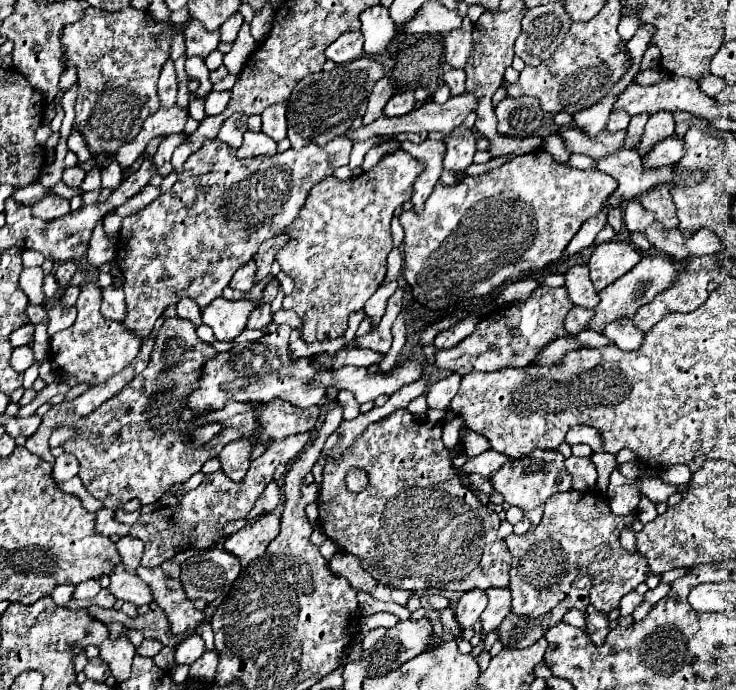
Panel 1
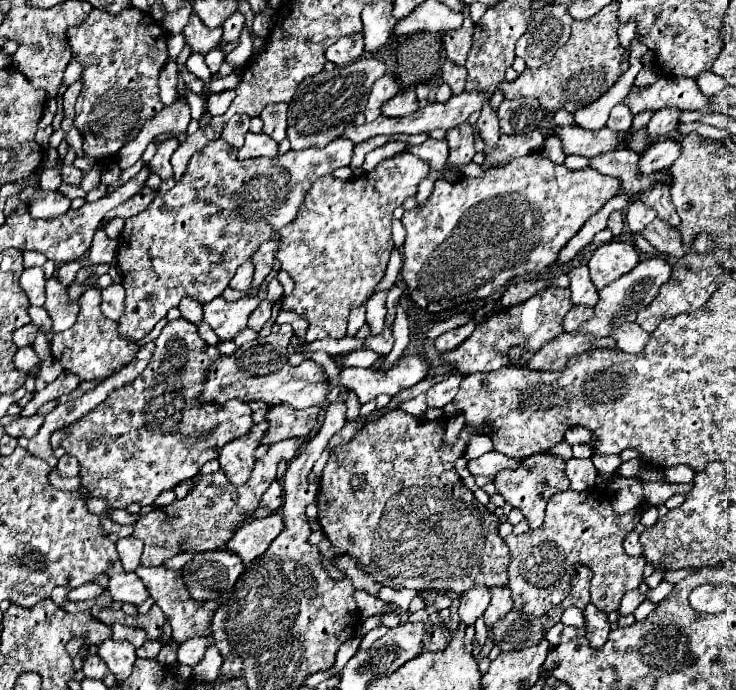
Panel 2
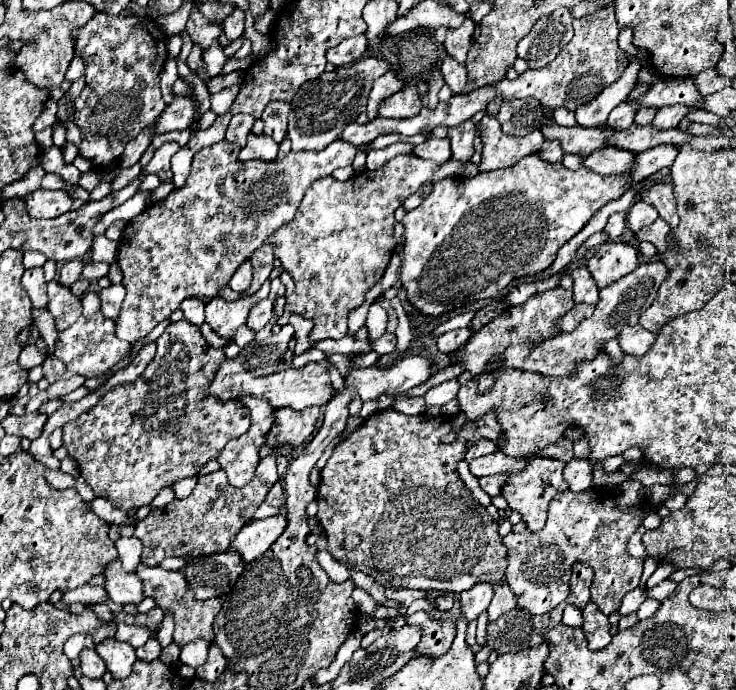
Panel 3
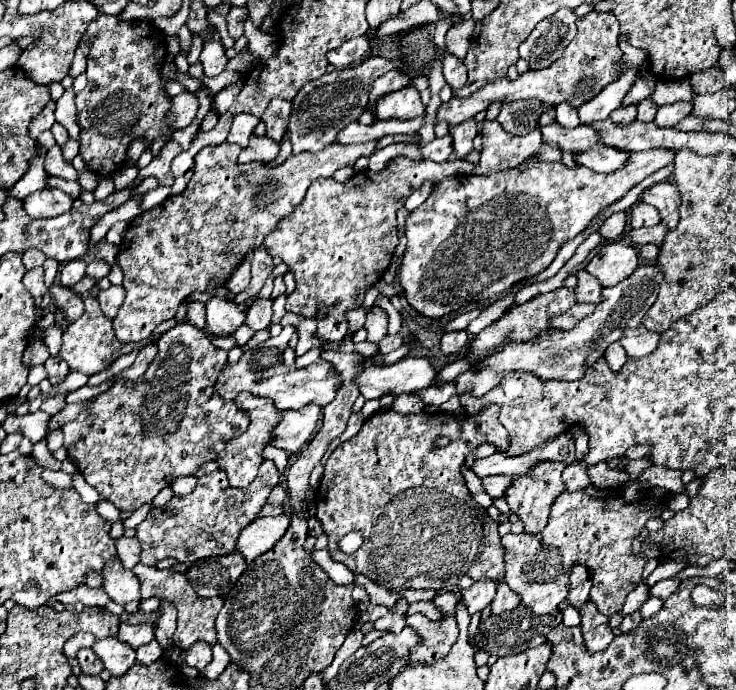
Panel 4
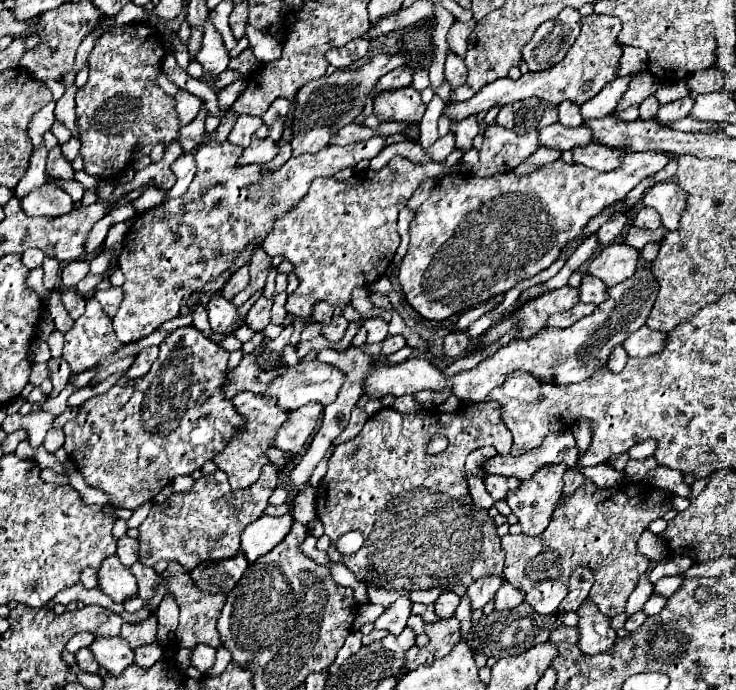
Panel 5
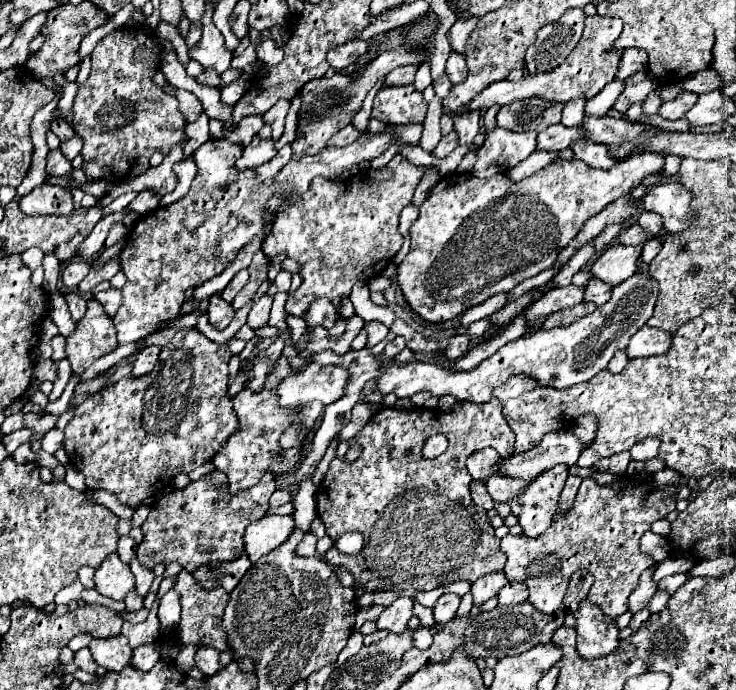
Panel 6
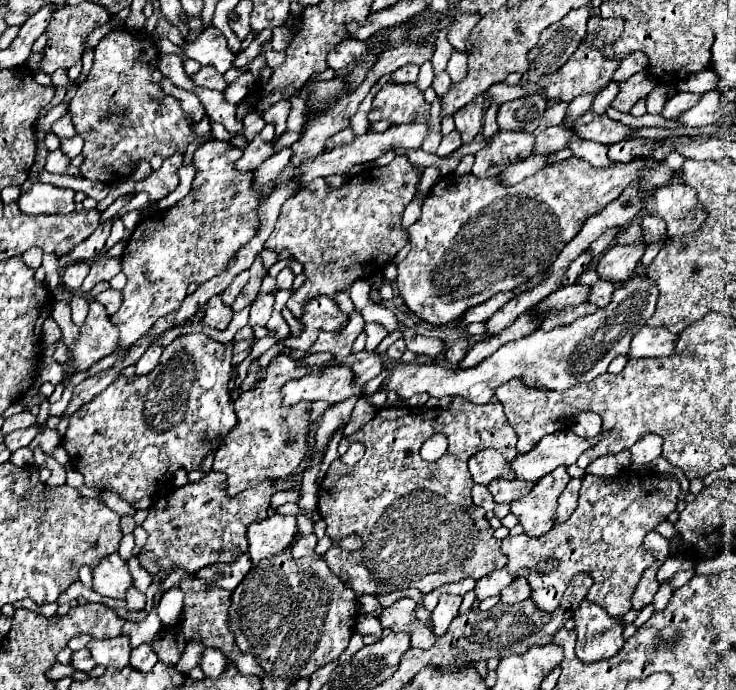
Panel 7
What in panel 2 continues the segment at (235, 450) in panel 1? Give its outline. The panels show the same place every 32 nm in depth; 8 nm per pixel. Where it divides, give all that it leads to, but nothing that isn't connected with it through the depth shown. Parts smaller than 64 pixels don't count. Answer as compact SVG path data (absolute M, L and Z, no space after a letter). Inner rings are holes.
M250 400L248 406L252 408L254 414L254 428L248 436L242 436L240 440L232 440L222 448L222 456L218 456L220 466L224 470L224 474L228 476L228 480L236 486L244 484L248 480L248 474L252 470L254 464L254 450L260 444L260 438L266 432L266 420L264 420L264 412L268 410L266 402L260 400Z

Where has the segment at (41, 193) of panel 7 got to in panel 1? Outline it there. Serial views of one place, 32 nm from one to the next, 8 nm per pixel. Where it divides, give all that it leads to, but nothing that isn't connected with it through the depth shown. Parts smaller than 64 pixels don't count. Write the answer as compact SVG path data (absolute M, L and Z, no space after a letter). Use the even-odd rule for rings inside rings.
M56 194L44 196L38 204L32 206L32 214L38 218L60 218L70 212L70 202Z

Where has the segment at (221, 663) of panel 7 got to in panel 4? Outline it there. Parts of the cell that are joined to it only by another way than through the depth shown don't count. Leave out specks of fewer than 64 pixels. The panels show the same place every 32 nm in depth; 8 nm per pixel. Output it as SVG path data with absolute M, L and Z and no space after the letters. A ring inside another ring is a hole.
M202 640L192 644L190 648L184 650L184 664L194 666L194 668L204 668L210 662L210 644L204 644Z

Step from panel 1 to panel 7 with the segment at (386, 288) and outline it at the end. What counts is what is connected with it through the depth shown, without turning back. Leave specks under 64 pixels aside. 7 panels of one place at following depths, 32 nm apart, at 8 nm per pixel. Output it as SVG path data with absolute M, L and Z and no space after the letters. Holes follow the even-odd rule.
M370 322L370 324L366 324L366 328L364 328L364 332L368 334L368 340L366 340L366 350L374 350L384 338L386 338L386 334L388 334L388 330L382 326L382 324L374 324L374 322Z

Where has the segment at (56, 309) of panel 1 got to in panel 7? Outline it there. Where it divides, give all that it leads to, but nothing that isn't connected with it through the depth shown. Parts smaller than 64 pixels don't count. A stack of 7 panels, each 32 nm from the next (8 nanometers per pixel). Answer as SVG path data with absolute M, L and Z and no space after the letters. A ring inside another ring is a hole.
M74 294L74 296L70 298L70 310L72 310L72 320L74 320L74 324L80 326L80 324L84 322L86 312L88 312L88 302L86 302L82 296Z

